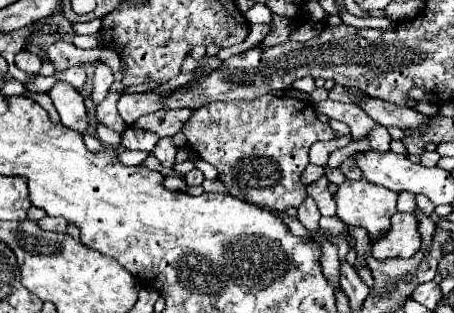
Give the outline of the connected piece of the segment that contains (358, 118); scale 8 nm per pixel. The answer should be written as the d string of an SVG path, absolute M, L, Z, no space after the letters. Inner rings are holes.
M326 99L326 101L316 103L316 109L318 109L320 113L328 115L330 119L344 121L344 123L350 127L352 139L368 137L370 129L376 125L376 123L372 123L372 119L368 119L368 115L364 115L364 111L360 111L356 105L346 105L346 103L340 103L340 101Z

